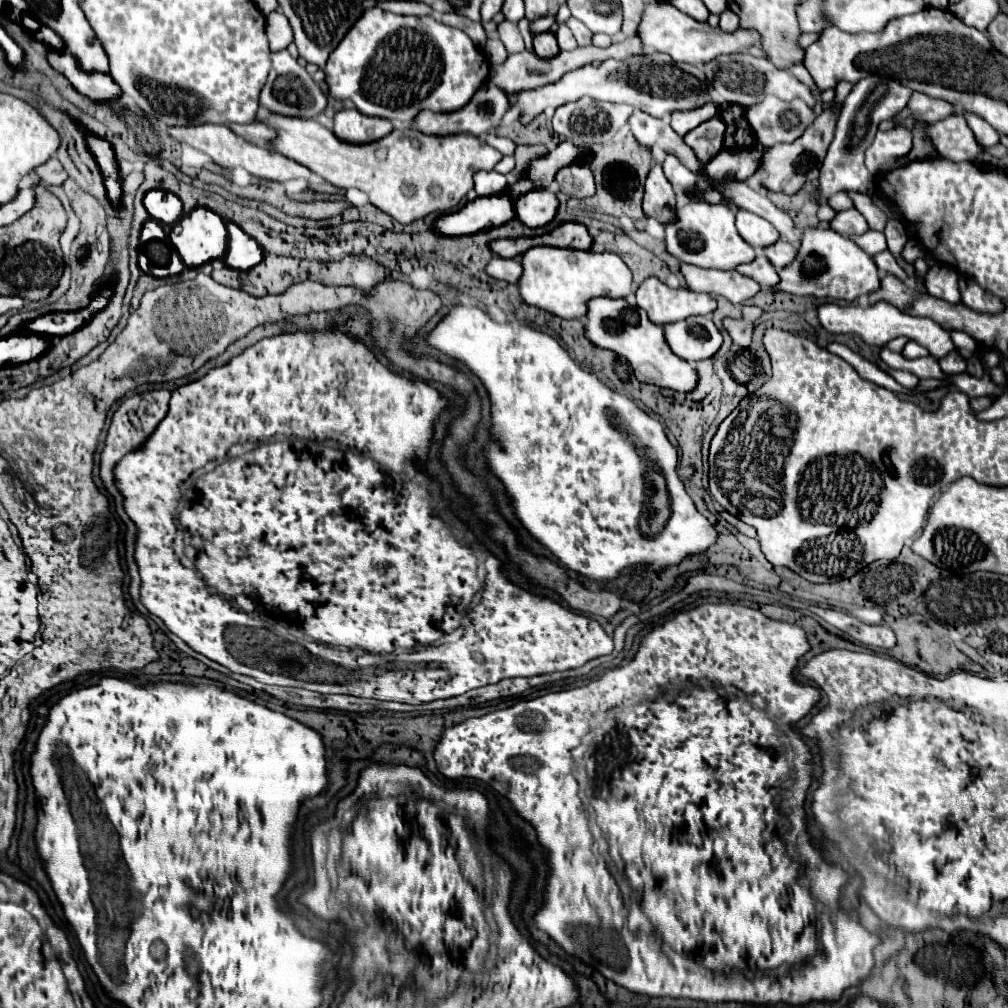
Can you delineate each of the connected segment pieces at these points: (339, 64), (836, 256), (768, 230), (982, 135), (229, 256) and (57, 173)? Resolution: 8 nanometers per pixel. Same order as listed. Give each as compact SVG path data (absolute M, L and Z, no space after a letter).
M374 7L364 11L340 45L330 53L324 71L330 95L334 99L350 99L360 113L370 117L386 117L390 121L408 123L424 109L444 113L464 107L476 89L486 81L490 63L488 57L460 29L448 27L434 17L402 17Z
M806 229L802 237L802 245L794 265L780 271L780 283L774 287L780 291L796 293L796 295L814 295L828 299L846 299L854 301L860 295L868 295L880 289L880 277L876 263L870 255L860 251L860 247L840 233L832 229Z
M740 209L736 213L736 229L740 233L740 237L756 249L764 249L766 245L774 245L780 239L780 235L772 223L768 223L760 215L744 211L744 209Z
M970 115L970 125L972 129L976 131L976 141L982 145L982 147L992 147L1000 141L1000 135L992 129L992 125L988 125L982 117L976 117L976 115Z
M226 223L226 229L228 229L228 249L222 261L238 271L246 271L258 265L262 261L262 249L258 247L258 243L234 223Z
M52 155L46 163L42 163L40 167L34 169L34 173L38 175L40 181L48 183L48 185L62 185L66 181L66 171L60 169L60 161L56 159L56 155Z

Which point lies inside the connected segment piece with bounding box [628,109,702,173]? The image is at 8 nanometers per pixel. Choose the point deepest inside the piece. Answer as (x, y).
(649, 131)

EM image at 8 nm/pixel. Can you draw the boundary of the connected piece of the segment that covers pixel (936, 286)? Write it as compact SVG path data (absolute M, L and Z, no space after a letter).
M934 265L928 273L926 273L926 287L928 287L928 293L932 297L938 297L938 299L944 299L952 305L958 305L962 303L962 297L960 297L960 289L958 289L958 273L948 267L948 265Z

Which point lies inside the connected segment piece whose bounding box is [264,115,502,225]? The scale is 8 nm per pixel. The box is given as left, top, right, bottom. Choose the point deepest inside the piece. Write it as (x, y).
(407, 174)

